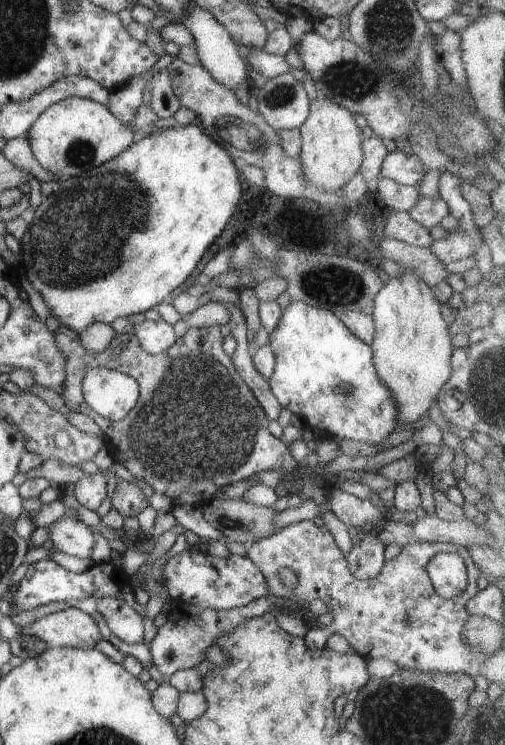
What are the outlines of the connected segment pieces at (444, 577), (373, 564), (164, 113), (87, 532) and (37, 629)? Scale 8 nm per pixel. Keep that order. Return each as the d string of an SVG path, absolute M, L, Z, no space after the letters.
M457 553L435 554L427 564L427 573L435 591L445 599L456 598L466 588L463 560Z
M360 533L360 544L350 549L345 558L350 572L361 581L374 578L384 566L385 546L377 534Z
M162 69L153 74L152 95L148 104L159 118L170 118L180 110L181 104L174 92L171 74Z
M62 517L48 526L48 538L54 549L70 556L88 558L94 548L91 528L76 518Z
M74 608L44 616L40 618L40 620L34 621L34 623L29 626L23 627L18 633L19 637L29 634L39 638L42 642L46 642L48 647L72 647L83 649L95 648L95 644L103 638L94 618L88 613Z

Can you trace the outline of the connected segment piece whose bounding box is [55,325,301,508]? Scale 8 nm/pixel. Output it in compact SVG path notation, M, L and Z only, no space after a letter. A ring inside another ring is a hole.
M60 325L55 331L55 342L65 356L65 377L58 392L65 400L70 411L92 417L101 428L103 441L111 452L116 463L122 463L133 474L137 484L146 482L154 493L169 496L176 504L189 504L204 508L215 498L216 492L226 484L251 478L260 472L280 470L284 472L280 482L280 490L299 485L299 464L292 456L284 438L274 437L268 431L269 418L247 388L243 378L240 378L232 364L231 356L224 353L222 343L224 337L220 334L221 326L197 329L188 327L183 337L177 338L172 346L158 354L150 354L140 346L135 334L121 335L115 333L110 346L100 354L88 354L80 344L80 335L69 327ZM94 367L112 369L136 379L139 384L139 399L136 406L121 420L111 421L102 418L86 404L83 397L83 380L87 371Z

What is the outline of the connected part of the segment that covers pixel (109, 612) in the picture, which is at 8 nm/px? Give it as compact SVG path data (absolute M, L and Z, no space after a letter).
M112 597L99 600L99 611L107 620L110 630L127 643L137 643L143 639L145 626L141 610L126 601Z

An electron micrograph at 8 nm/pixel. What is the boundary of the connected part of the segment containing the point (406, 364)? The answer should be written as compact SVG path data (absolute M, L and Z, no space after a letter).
M405 267L402 268L405 273L401 278L390 277L388 284L383 285L383 287L375 294L375 303L371 314L371 317L374 319L375 322L375 333L373 336L373 341L369 345L373 352L373 363L376 367L377 375L379 376L379 379L383 381L384 386L387 386L391 390L393 398L395 399L396 404L399 407L397 422L400 424L404 424L404 426L410 426L410 424L413 424L414 427L417 428L427 422L429 410L435 404L439 392L440 390L442 390L442 386L444 386L445 382L449 382L452 370L451 356L455 348L450 343L452 339L452 334L449 331L449 325L444 321L444 318L442 318L442 315L440 314L441 304L439 304L435 298L435 294L433 293L433 287L428 286L421 278L418 278L409 269L406 269Z

